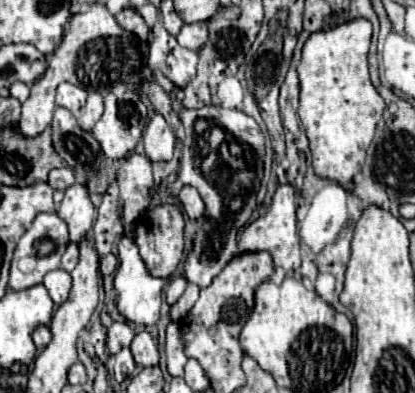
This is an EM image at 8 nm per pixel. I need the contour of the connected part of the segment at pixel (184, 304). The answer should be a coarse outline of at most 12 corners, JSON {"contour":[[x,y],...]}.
{"contour":[[189,284],[169,308],[171,322],[181,322],[199,298],[199,288]]}

